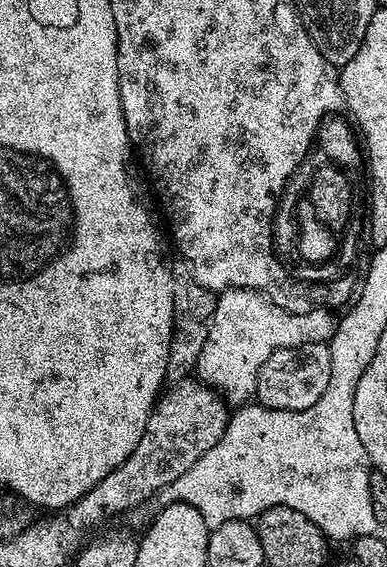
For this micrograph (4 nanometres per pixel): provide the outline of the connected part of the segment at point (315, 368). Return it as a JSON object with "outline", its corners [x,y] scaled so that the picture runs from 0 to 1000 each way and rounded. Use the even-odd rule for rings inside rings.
{"outline":[[[791,605],[765,612],[716,616],[664,658],[656,702],[677,718],[729,725],[798,721],[829,707],[829,693],[850,681],[855,663],[855,616],[845,605]]]}

